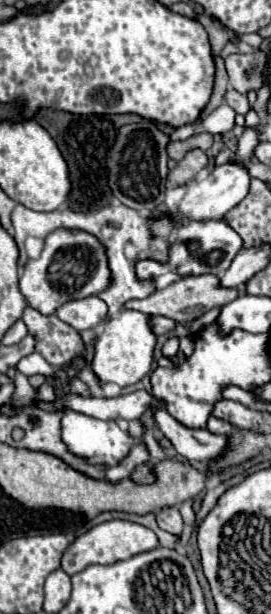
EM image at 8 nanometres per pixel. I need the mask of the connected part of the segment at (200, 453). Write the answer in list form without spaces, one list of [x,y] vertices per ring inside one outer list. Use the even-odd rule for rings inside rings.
[[[163,408],[153,410],[153,420],[157,430],[163,432],[173,448],[189,462],[211,464],[225,450],[227,436],[215,436],[205,428],[187,428]]]

